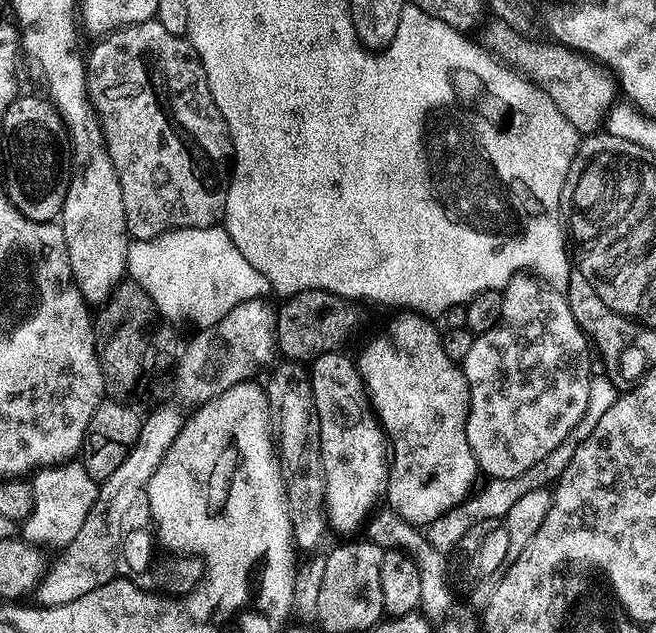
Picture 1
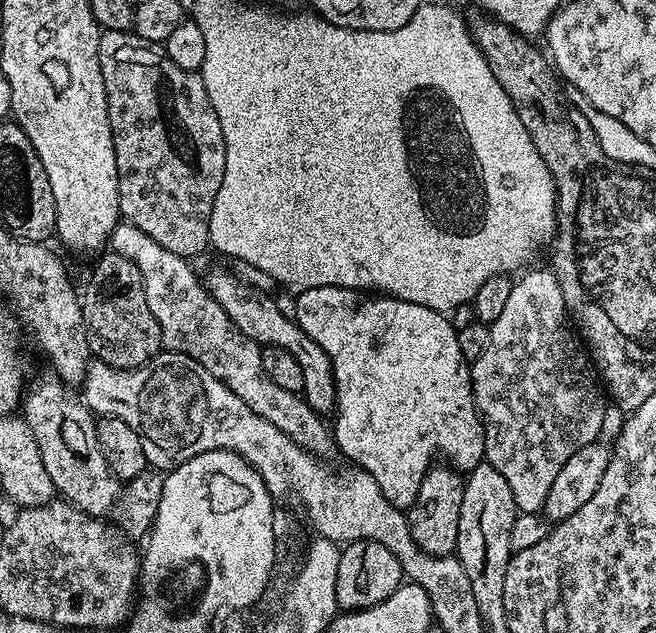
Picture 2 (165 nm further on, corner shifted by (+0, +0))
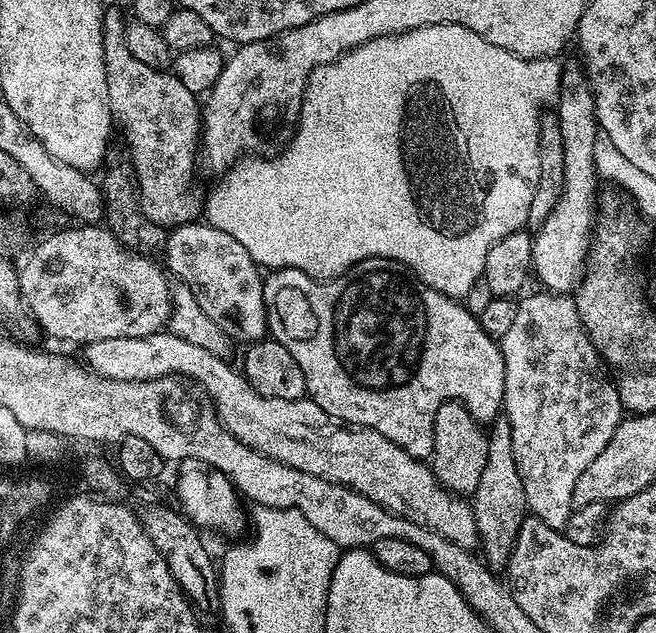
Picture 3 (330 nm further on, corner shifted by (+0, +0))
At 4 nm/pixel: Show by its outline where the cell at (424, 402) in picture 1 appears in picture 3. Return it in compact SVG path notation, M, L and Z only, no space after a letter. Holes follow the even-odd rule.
M371 256L332 280L316 280L312 276L302 274L302 270L277 268L264 276L264 305L268 315L268 332L271 339L286 346L286 350L294 354L294 362L298 362L299 368L302 369L302 378L306 378L307 399L322 406L322 410L326 410L326 414L333 420L385 435L415 459L424 462L431 457L434 446L434 414L438 406L442 406L446 401L456 400L464 405L464 408L470 410L472 417L482 426L491 425L492 421L501 415L506 390L506 370L499 343L490 334L486 334L486 330L482 330L478 317L470 314L470 310L464 307L459 299L426 286L405 264L399 264L397 260Z

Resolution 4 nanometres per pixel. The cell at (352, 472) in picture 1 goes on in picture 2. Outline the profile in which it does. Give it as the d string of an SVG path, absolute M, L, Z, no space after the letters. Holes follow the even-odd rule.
M232 276L207 277L206 287L208 293L230 314L230 318L244 334L249 336L261 346L282 348L291 353L292 359L298 362L302 370L304 383L302 395L315 412L328 414L336 407L336 383L334 370L326 350L318 342L314 342L305 334L291 315L288 316L268 297L267 291L252 287L247 279L235 280Z

